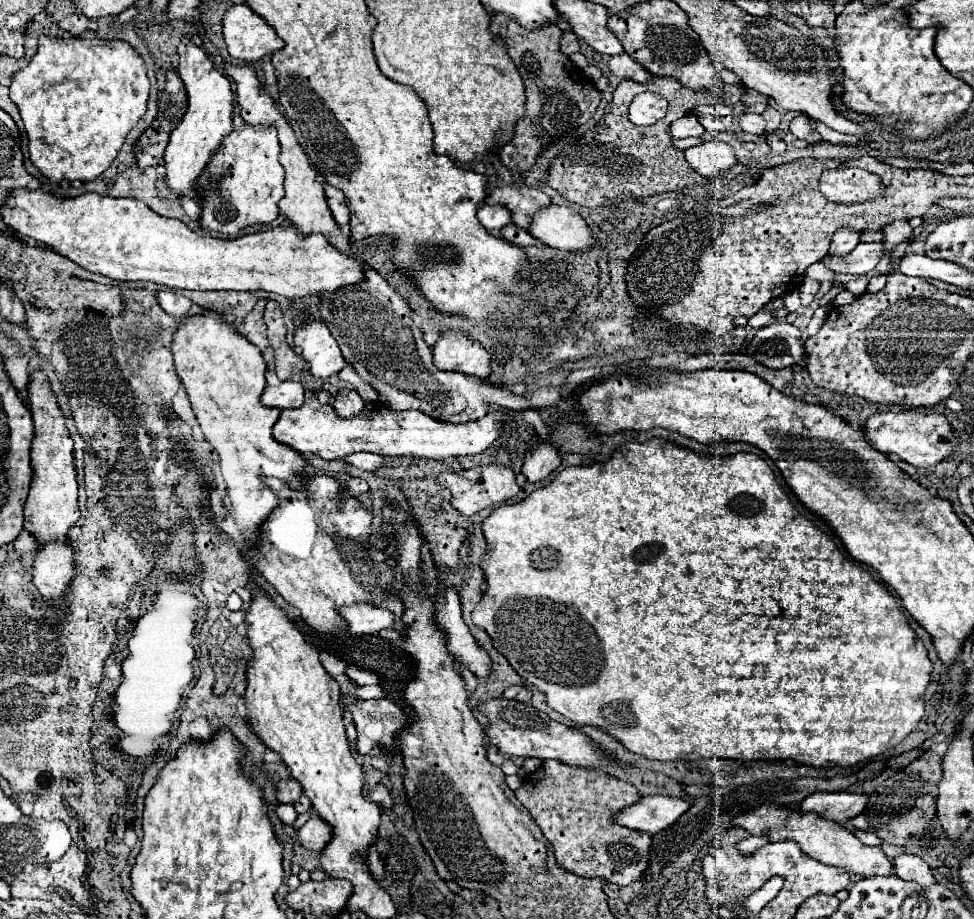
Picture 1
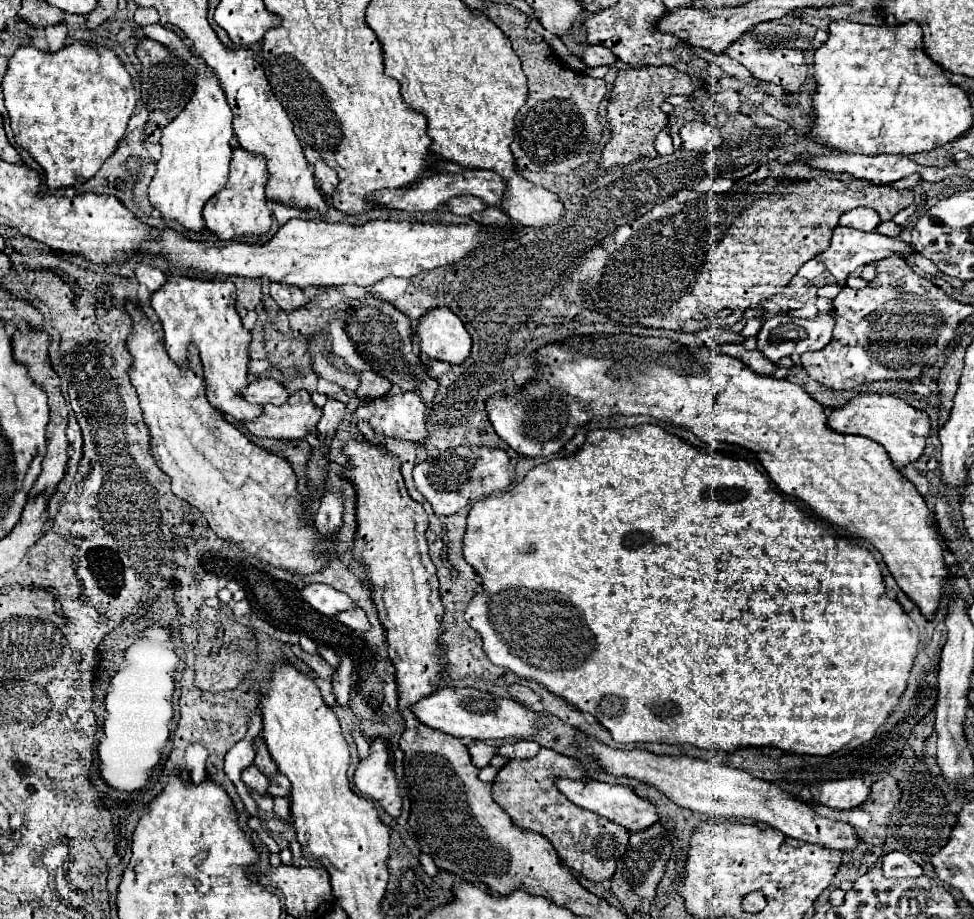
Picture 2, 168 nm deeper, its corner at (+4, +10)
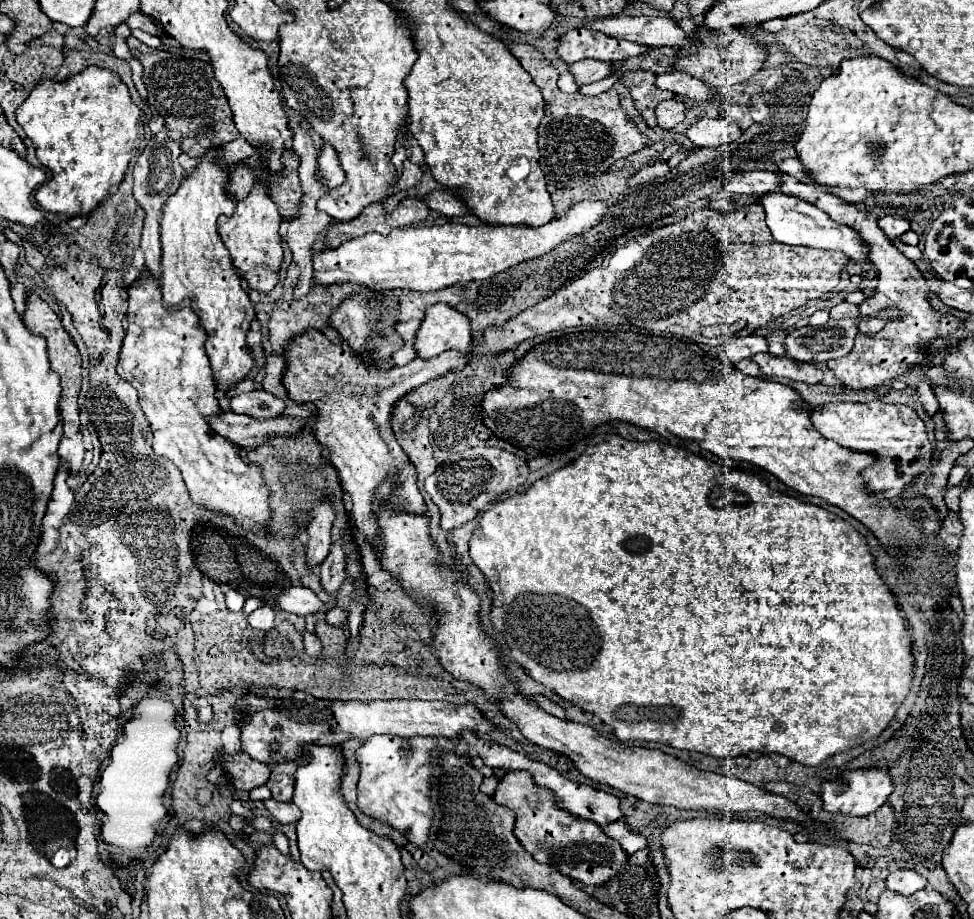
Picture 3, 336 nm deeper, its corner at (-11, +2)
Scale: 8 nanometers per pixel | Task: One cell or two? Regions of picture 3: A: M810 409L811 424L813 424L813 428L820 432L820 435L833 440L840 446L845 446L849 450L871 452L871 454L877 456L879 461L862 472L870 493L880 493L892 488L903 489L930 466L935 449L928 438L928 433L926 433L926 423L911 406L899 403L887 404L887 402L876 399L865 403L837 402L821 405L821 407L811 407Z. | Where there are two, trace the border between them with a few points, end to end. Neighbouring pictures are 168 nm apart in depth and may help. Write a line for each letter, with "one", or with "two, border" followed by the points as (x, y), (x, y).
A: one

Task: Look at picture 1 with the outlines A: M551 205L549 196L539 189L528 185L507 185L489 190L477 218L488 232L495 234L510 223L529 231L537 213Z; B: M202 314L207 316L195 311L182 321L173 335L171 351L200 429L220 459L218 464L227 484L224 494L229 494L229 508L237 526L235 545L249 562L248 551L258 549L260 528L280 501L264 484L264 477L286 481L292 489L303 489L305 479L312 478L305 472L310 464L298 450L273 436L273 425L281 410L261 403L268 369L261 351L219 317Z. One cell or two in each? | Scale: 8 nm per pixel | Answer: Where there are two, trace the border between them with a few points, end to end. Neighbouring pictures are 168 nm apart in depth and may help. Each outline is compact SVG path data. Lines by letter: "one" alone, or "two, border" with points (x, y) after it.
A: two, border (485, 204), (500, 203), (504, 205), (512, 214), (513, 222)
B: one

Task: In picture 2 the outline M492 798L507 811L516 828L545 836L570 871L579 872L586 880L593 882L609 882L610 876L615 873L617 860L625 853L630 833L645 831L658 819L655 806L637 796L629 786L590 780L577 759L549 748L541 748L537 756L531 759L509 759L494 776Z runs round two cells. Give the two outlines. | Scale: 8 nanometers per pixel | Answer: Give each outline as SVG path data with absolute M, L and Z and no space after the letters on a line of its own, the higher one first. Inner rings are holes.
M541 748L534 758L509 759L497 771L492 782L492 798L507 811L516 828L545 836L570 871L579 872L586 880L593 882L609 882L610 876L615 873L617 860L625 853L630 832L608 818L570 802L554 787L553 777L572 780L587 778L577 759Z
M553 777L554 787L561 792L561 795L588 812L593 812L599 816L608 818L610 822L619 824L622 828L630 833L645 831L649 826L657 823L658 814L655 806L647 802L629 786L619 784L605 784L597 780L579 779L562 779L562 777Z

